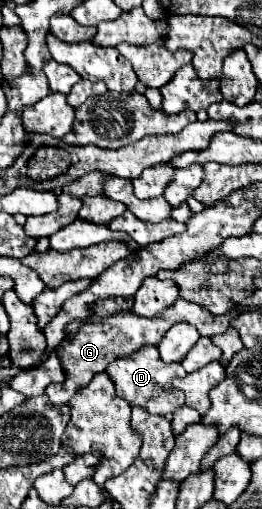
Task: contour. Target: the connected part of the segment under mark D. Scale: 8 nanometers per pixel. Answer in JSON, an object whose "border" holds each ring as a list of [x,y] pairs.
{"border":[[[155,347],[139,349],[139,353],[133,353],[129,357],[123,357],[119,361],[113,361],[107,367],[109,377],[115,383],[115,391],[119,397],[123,397],[131,407],[143,407],[151,415],[163,415],[171,417],[173,415],[173,401],[185,401],[183,391],[173,387],[173,377],[185,377],[185,369],[179,363],[163,363],[159,357],[159,351]]]}

